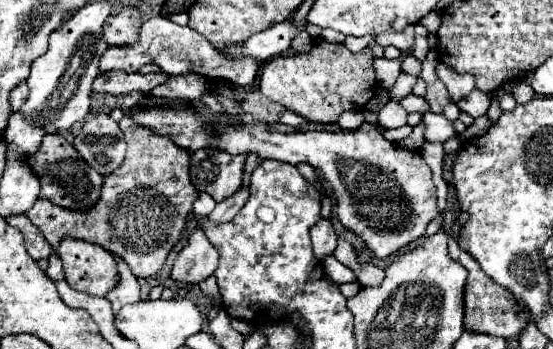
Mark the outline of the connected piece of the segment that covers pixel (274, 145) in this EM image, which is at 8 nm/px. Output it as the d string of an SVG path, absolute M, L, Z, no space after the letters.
M253 122L237 128L229 126L219 132L221 140L217 146L229 154L257 154L265 160L289 164L307 162L319 170L335 192L339 222L363 240L373 258L385 260L423 238L427 224L439 214L431 170L421 154L397 148L373 124L365 122L355 132L309 130L281 134Z

